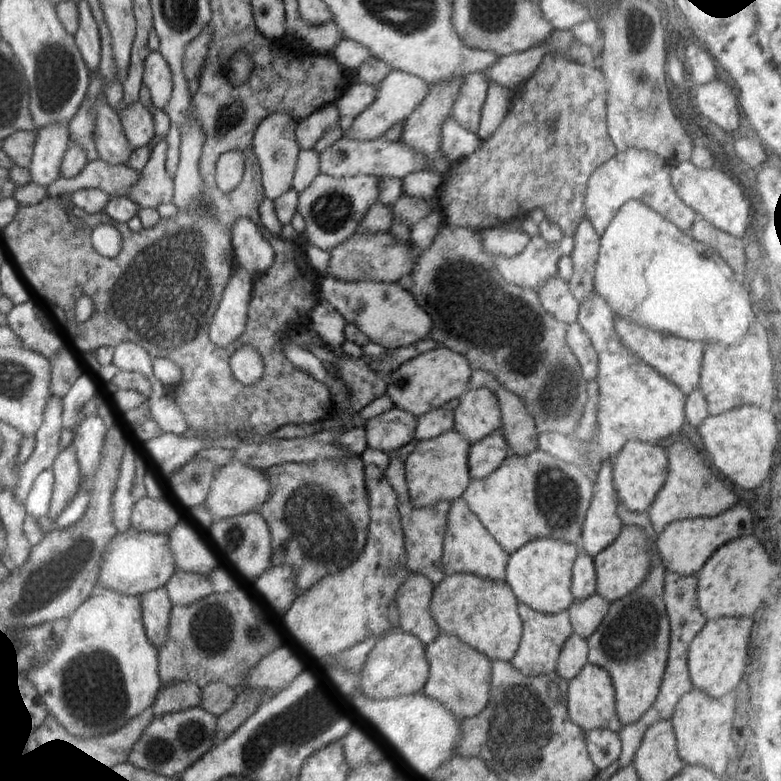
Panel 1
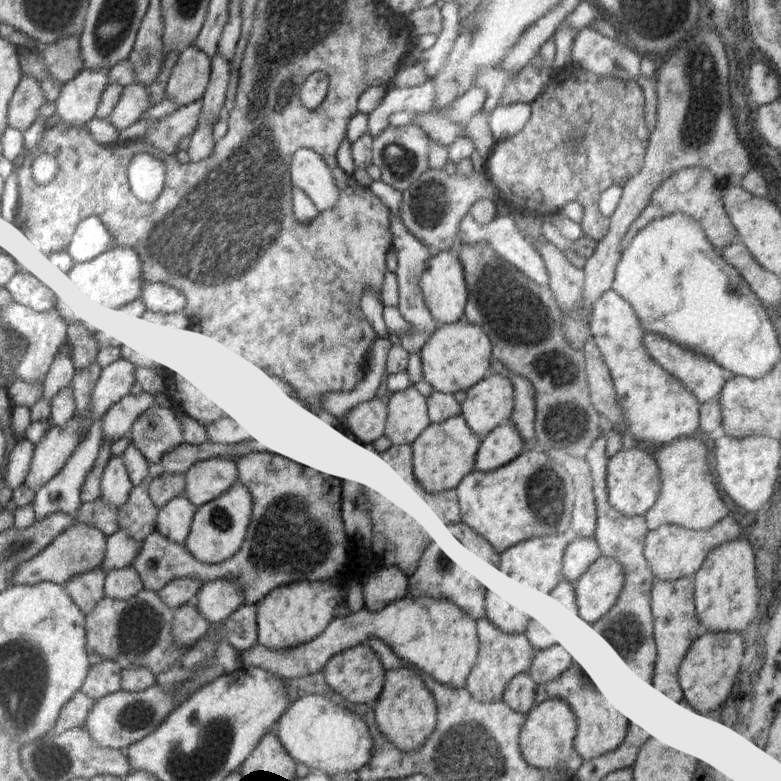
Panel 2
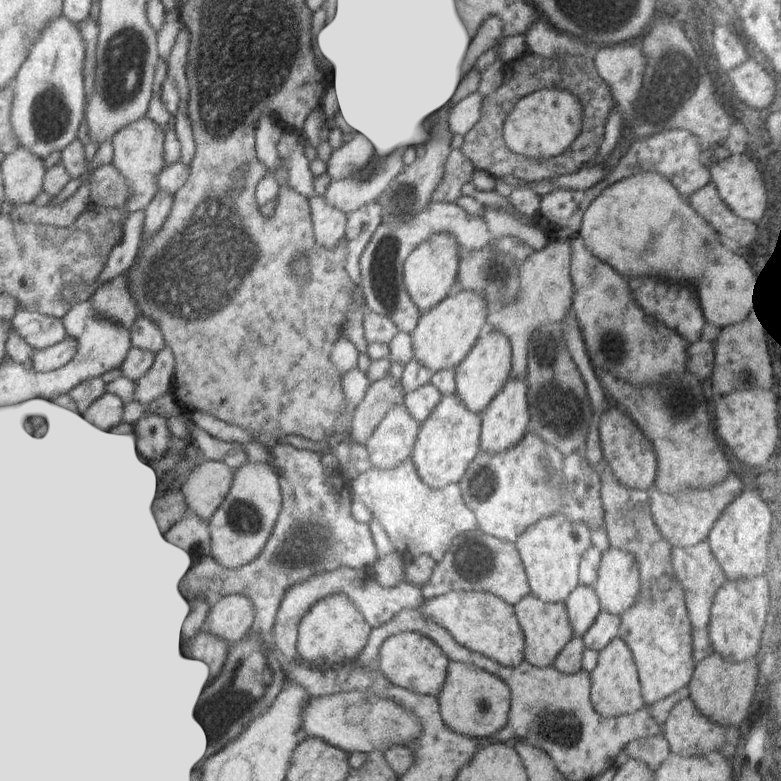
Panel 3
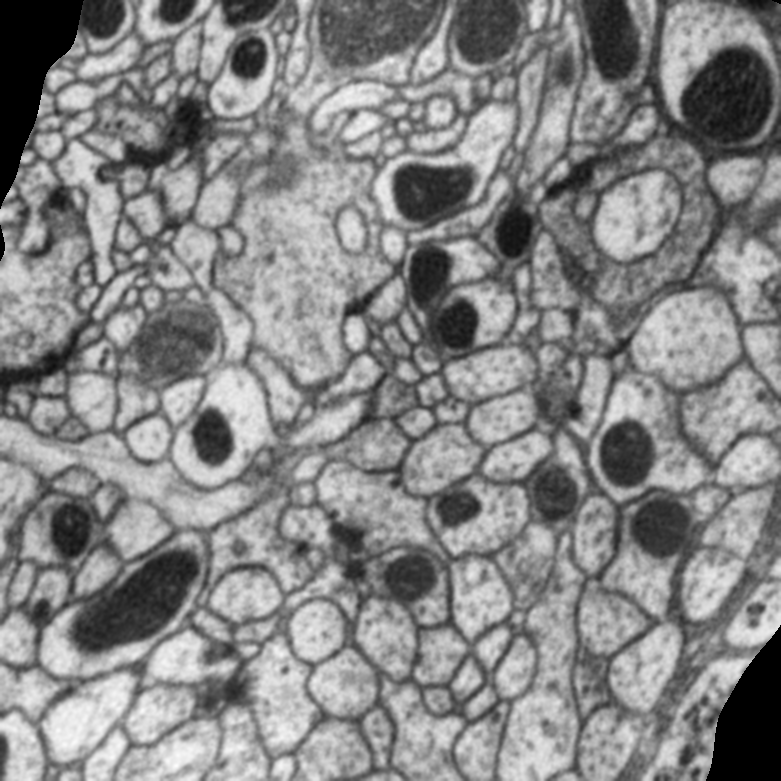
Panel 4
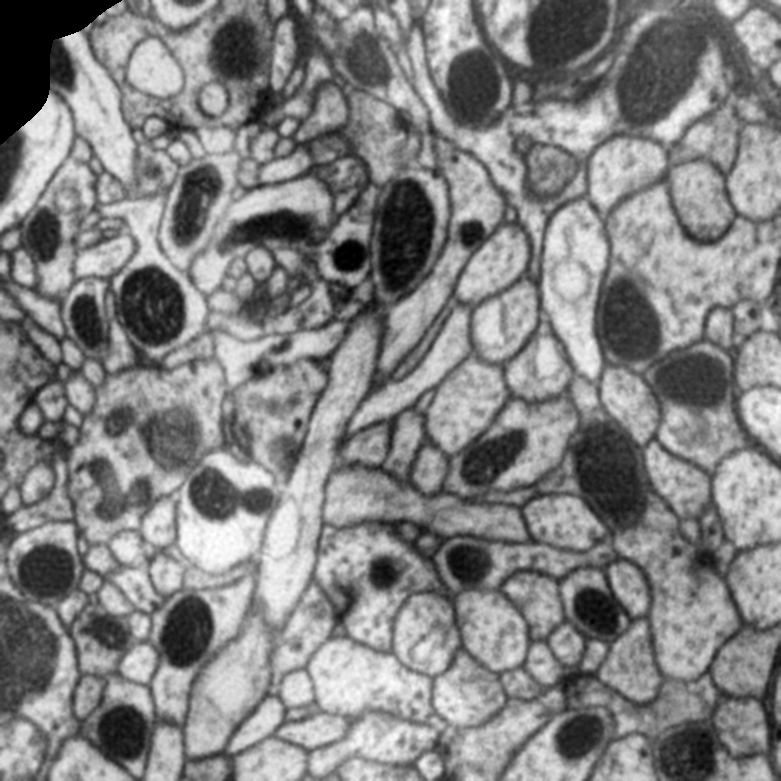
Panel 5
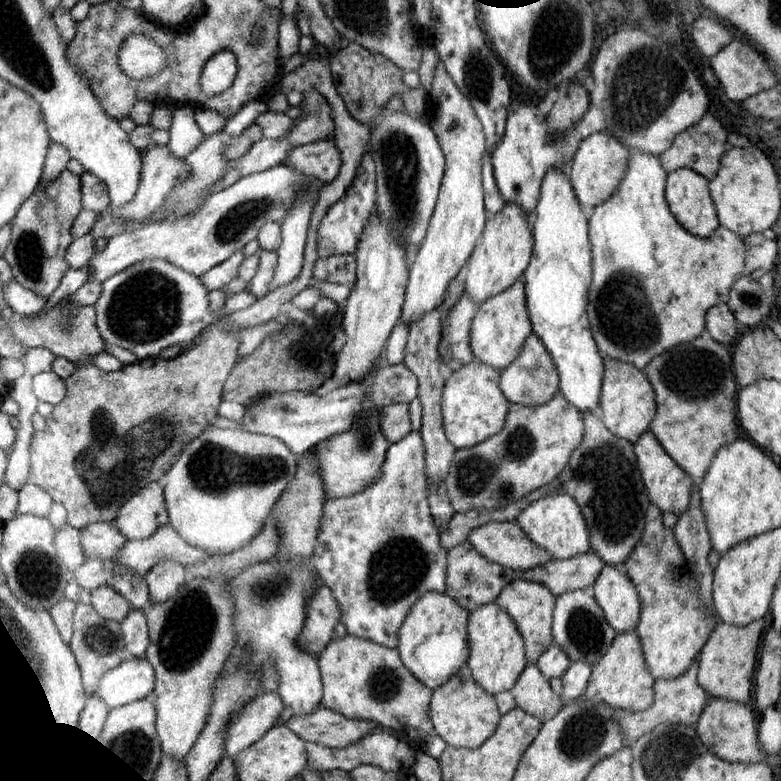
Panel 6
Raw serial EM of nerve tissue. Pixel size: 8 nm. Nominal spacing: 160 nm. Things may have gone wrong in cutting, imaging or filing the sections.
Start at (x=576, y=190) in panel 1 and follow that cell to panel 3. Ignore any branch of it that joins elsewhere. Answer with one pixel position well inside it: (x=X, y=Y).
(x=483, y=143)

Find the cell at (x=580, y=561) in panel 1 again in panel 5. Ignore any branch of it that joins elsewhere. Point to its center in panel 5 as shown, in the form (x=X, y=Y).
(x=567, y=645)

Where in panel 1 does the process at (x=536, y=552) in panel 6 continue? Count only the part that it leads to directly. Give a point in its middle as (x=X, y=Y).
(x=425, y=528)

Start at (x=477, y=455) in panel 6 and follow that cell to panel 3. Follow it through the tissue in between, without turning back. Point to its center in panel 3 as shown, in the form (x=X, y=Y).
(x=508, y=494)

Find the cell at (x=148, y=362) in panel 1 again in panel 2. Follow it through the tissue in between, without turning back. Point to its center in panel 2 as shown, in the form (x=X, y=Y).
(x=158, y=298)

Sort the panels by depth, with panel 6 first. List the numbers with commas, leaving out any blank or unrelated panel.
6, 5, 4, 3, 2, 1

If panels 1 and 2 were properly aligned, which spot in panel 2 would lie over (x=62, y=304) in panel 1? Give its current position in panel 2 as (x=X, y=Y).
(x=97, y=248)

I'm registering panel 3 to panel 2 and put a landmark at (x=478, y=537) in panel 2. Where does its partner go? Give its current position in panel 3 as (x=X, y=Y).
(x=493, y=537)

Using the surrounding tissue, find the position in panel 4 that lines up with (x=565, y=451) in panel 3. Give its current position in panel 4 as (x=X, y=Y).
(x=541, y=515)

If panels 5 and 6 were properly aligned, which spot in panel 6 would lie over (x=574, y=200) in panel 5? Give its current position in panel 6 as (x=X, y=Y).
(x=567, y=209)

